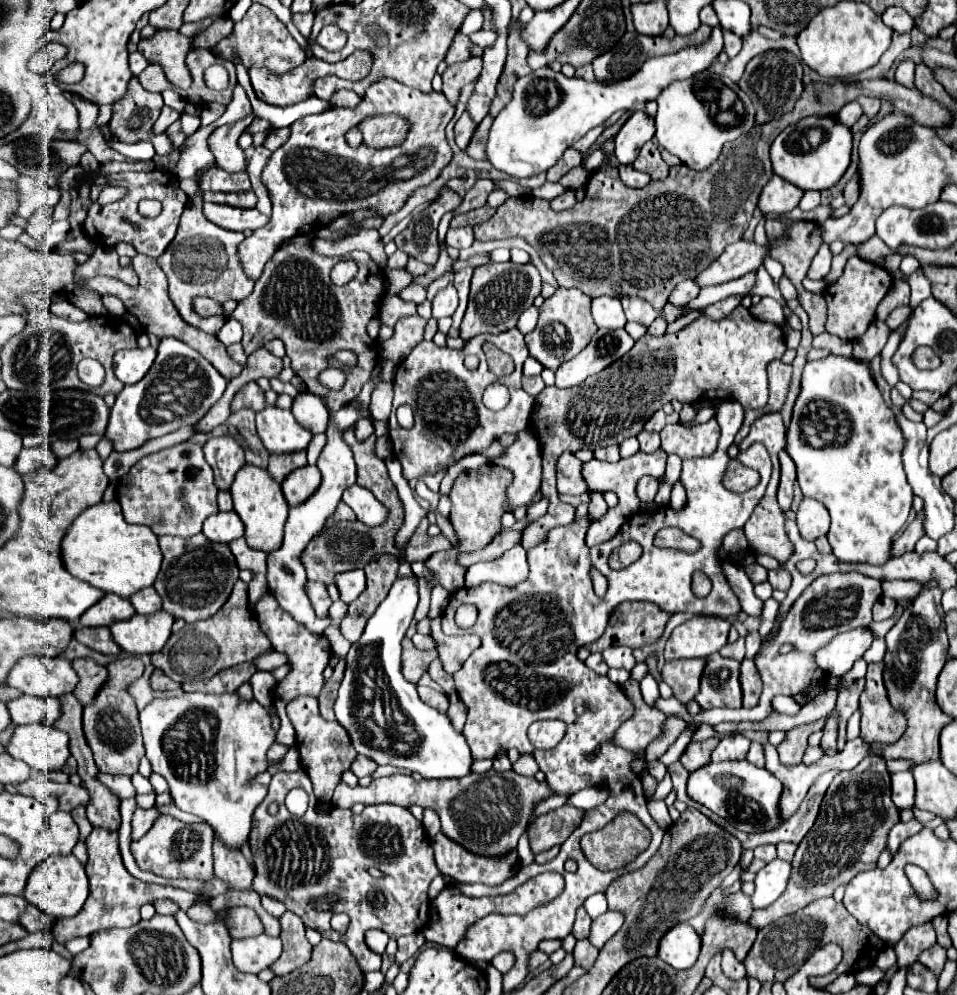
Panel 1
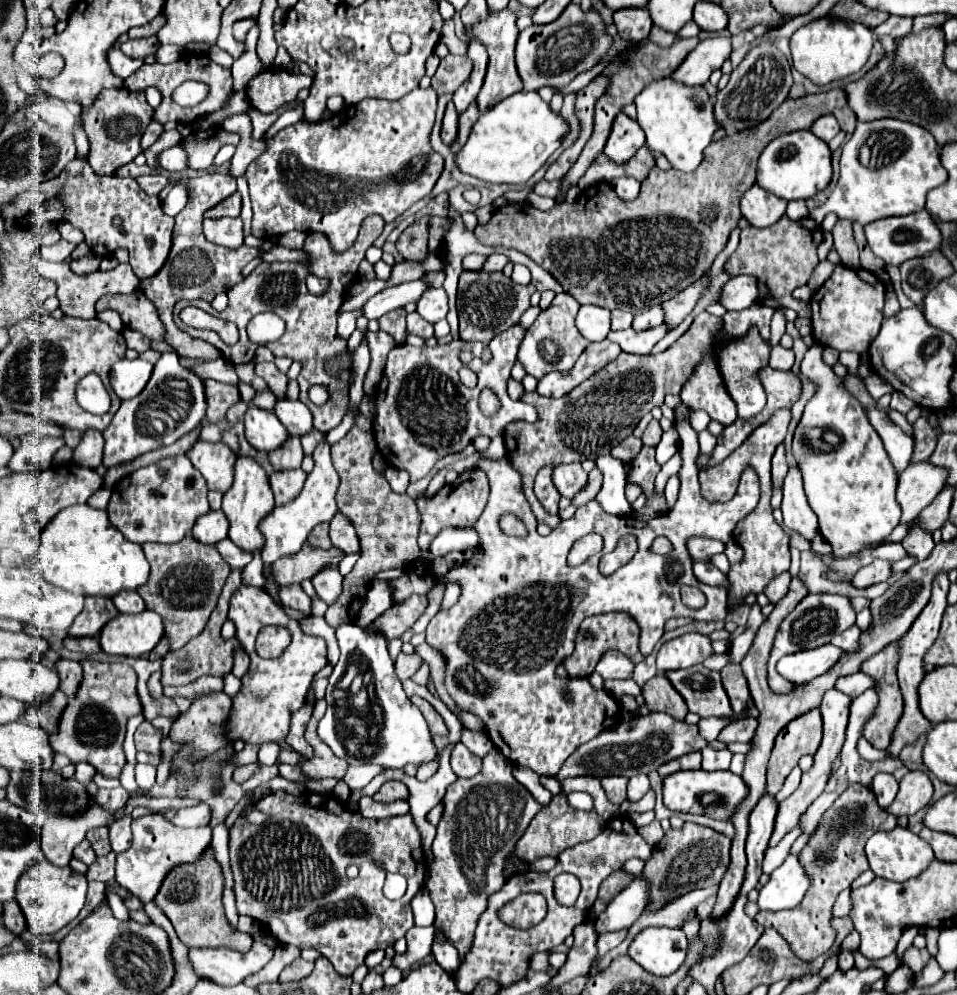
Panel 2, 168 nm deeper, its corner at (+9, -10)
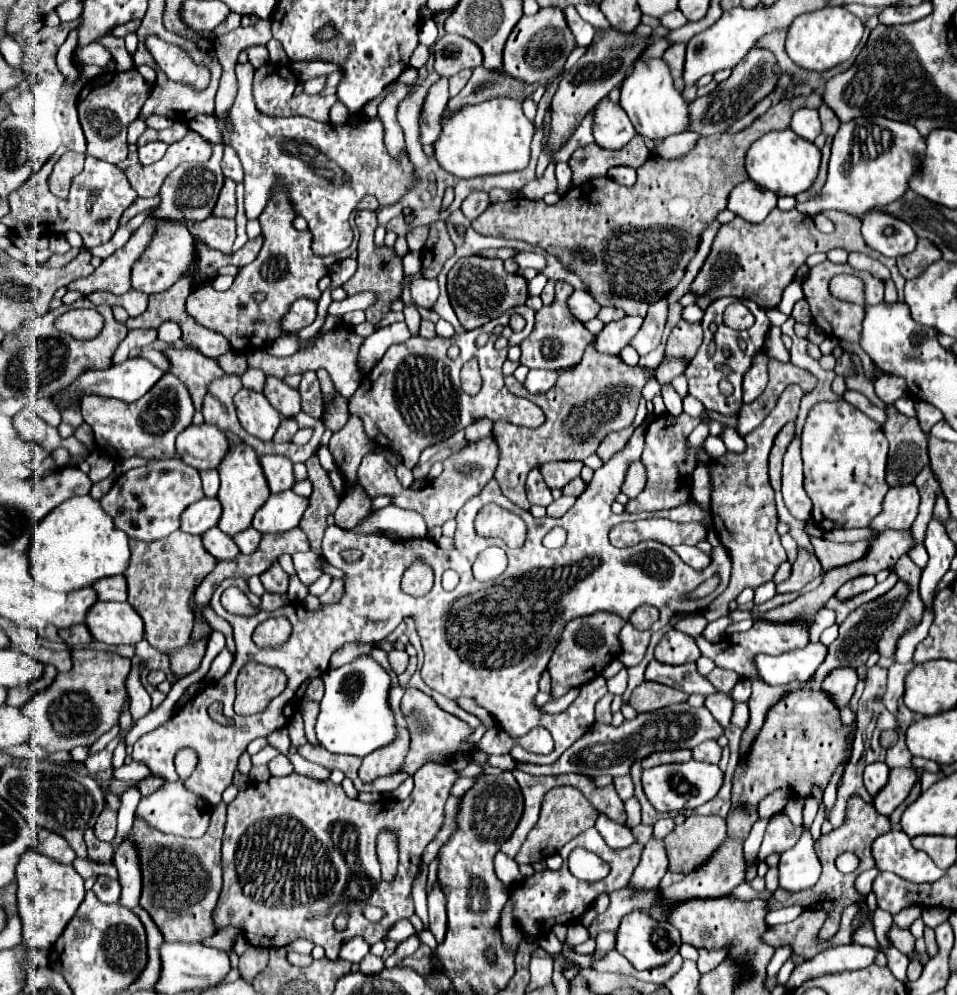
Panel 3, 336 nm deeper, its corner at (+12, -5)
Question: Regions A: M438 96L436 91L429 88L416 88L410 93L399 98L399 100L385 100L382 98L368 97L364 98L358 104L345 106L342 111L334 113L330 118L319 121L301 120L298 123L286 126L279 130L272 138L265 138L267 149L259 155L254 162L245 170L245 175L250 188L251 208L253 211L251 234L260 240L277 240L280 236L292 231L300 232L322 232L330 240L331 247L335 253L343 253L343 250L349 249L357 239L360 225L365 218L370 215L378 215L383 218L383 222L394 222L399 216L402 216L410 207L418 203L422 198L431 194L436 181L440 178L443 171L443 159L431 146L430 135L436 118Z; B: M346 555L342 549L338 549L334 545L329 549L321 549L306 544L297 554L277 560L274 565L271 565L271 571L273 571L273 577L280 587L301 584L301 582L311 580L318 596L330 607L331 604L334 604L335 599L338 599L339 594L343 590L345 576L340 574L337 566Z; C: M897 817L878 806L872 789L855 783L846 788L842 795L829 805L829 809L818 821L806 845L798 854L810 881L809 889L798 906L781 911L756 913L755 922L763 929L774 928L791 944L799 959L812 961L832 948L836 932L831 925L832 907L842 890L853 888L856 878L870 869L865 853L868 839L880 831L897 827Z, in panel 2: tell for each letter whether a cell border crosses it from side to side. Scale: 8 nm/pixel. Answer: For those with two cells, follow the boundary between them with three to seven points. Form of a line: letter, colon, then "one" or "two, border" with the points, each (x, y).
A: one
B: two, border (336, 567), (332, 564), (328, 565), (319, 570), (311, 579)
C: one

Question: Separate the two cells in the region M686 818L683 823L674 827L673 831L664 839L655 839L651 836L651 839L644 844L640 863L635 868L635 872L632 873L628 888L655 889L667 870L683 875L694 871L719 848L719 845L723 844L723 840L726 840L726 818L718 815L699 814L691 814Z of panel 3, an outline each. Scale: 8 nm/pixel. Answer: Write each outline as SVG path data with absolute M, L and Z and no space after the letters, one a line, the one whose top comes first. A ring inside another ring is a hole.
M691 814L685 821L674 827L667 837L664 838L668 857L668 870L676 874L686 874L694 871L710 855L712 855L719 845L726 840L727 826L726 818L718 815L699 815Z
M651 839L644 844L640 863L632 873L628 888L649 890L655 889L668 870L668 857L664 839Z

